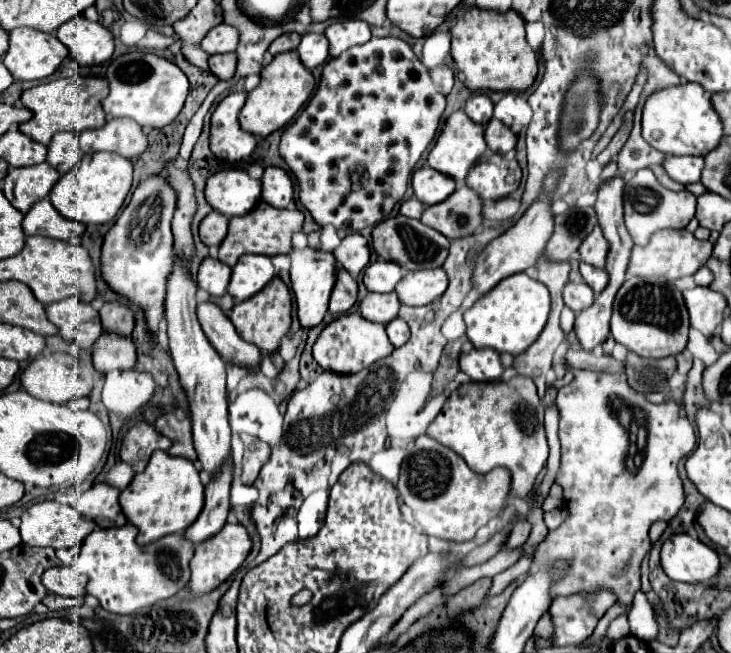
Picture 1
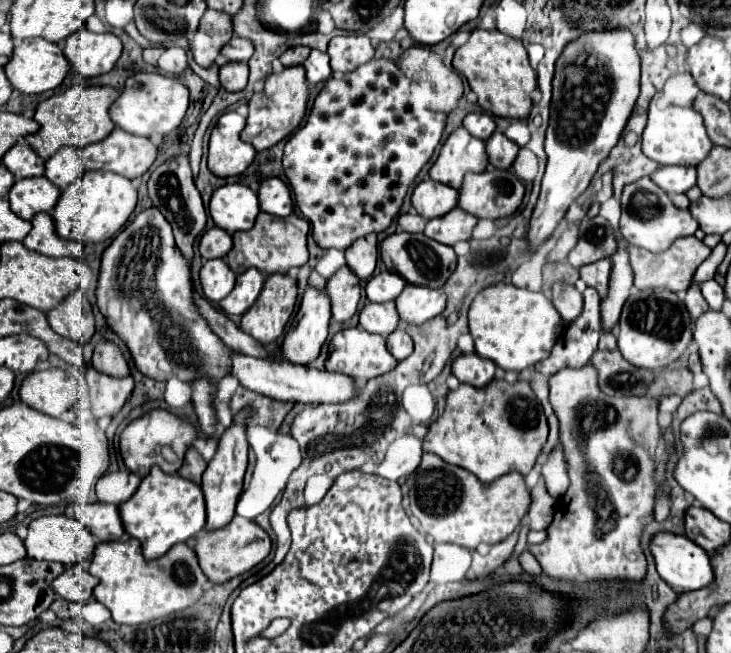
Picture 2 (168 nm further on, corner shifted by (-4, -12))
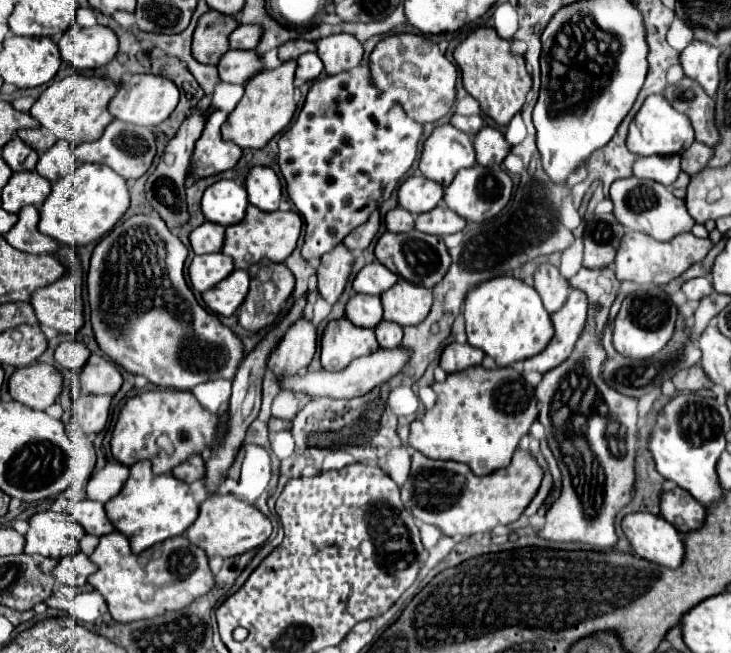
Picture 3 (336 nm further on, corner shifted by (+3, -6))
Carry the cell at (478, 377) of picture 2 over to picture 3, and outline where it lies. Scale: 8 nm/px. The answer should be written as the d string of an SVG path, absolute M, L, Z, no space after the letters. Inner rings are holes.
M451 342L445 346L443 354L441 354L441 368L449 374L449 372L459 372L465 370L469 366L479 366L483 358L483 350L477 350L469 344L457 344Z

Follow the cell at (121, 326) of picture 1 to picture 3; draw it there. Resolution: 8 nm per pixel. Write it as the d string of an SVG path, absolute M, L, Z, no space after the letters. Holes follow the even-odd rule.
M93 354L79 374L83 394L117 394L123 378L115 362Z

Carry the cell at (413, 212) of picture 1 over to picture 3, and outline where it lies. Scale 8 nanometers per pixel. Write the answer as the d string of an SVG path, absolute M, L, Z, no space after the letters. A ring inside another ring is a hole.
M393 208L393 210L389 210L387 216L385 216L385 224L387 224L387 230L389 230L389 232L401 234L401 232L413 230L415 218L413 218L411 212L407 212L407 210L403 210L403 208Z

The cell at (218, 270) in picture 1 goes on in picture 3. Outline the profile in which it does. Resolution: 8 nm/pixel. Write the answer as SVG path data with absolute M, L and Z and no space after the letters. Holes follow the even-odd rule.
M217 252L217 254L203 254L195 256L189 266L189 278L195 290L205 292L219 284L223 278L227 278L235 270L233 258Z

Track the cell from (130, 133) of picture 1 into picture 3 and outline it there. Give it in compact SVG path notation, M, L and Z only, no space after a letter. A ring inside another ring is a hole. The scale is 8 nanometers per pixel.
M113 120L103 136L95 142L83 142L75 148L75 156L77 162L95 162L95 164L107 164L111 170L115 170L121 178L125 180L137 180L143 174L147 174L147 170L151 168L155 156L157 156L157 142L155 142L155 134L145 128L145 126L137 126L137 124L127 124L121 120Z

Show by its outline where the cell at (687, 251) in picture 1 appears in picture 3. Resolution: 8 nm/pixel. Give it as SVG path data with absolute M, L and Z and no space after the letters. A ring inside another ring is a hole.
M629 232L623 236L621 246L615 258L615 276L619 280L629 280L635 284L667 284L673 278L681 276L693 264L699 264L707 252L713 248L713 242L707 238L697 238L689 232L675 236L669 242L659 242L641 232Z

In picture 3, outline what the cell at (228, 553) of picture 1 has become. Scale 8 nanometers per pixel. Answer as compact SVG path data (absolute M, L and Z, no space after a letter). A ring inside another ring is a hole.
M211 494L207 496L201 506L199 506L199 516L193 522L193 526L189 526L187 530L187 538L191 542L195 542L197 546L201 546L207 556L237 556L243 554L255 546L261 546L271 534L271 522L269 518L257 510L251 504L245 504L241 500L237 500L233 494Z

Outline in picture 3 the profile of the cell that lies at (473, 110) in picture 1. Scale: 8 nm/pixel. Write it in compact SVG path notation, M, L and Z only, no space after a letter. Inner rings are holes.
M453 114L451 116L451 124L457 130L461 130L461 132L465 132L469 136L475 136L481 130L483 120L481 120L481 116L461 116L461 114Z

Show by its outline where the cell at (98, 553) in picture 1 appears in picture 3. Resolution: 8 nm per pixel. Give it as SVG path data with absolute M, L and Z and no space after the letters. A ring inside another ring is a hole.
M121 532L105 534L95 548L95 552L89 556L99 570L89 576L89 584L99 590L109 606L109 614L117 622L135 622L135 620L145 620L145 618L155 618L157 614L173 612L173 610L183 610L189 606L193 600L199 596L207 594L215 586L215 576L207 564L207 554L199 546L191 544L187 536L181 538L169 538L169 542L159 542L157 546L151 546L149 550L141 554L133 554L129 548L129 540Z

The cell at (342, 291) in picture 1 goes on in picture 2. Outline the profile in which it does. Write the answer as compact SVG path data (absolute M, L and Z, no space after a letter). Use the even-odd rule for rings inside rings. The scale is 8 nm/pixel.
M342 266L326 284L328 296L332 298L332 316L336 322L350 320L360 302L360 282L350 272L350 268Z

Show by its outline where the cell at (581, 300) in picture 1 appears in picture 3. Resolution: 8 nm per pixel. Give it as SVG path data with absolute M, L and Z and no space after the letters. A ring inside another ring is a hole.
M547 262L539 264L533 274L533 280L535 280L533 288L539 292L545 310L549 314L557 312L565 304L569 290L571 290L569 282L561 276L559 268L555 268L553 264L547 264Z

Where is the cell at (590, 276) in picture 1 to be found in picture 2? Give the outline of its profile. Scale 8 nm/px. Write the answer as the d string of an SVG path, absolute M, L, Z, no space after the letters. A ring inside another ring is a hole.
M594 288L584 290L584 310L568 324L568 330L558 338L550 356L536 364L544 376L552 376L564 368L582 368L594 354L602 332L600 322L600 296Z

